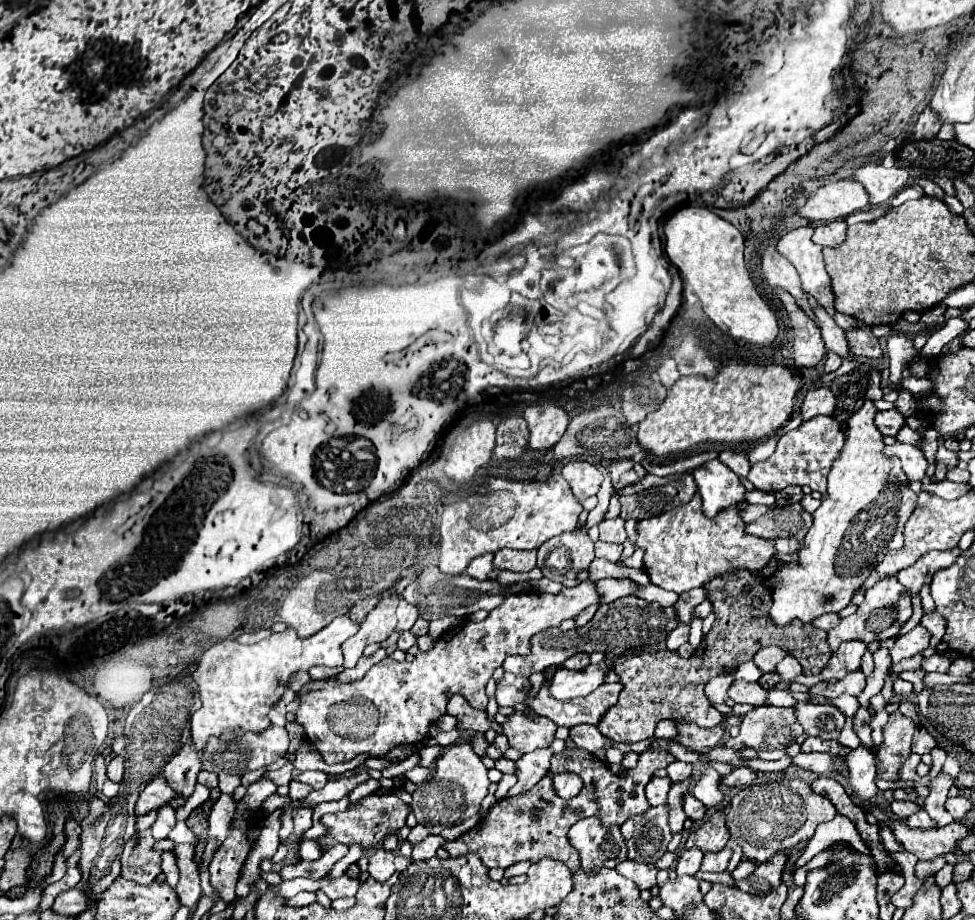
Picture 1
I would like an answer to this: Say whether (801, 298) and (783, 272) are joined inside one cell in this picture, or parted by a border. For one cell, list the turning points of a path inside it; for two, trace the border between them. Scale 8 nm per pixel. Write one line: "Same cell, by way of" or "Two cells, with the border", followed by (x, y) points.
Same cell, by way of (791, 283)

